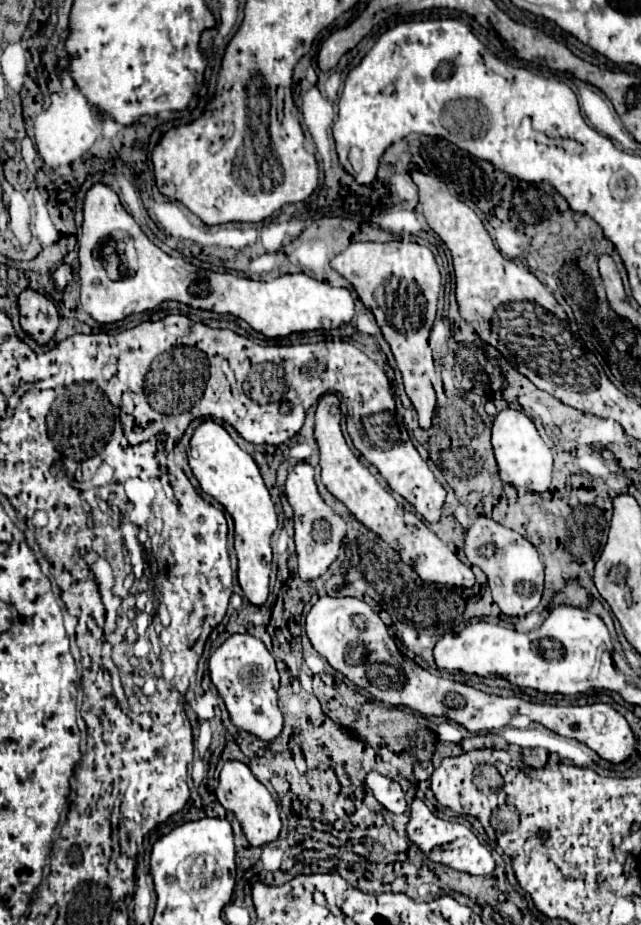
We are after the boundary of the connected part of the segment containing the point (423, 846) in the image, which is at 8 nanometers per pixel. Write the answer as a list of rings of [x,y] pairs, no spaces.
[[[418,798],[410,806],[410,820],[408,820],[406,832],[408,832],[408,838],[432,862],[440,862],[440,864],[444,864],[444,866],[448,866],[452,870],[460,870],[460,872],[468,872],[468,874],[476,874],[476,876],[486,876],[486,874],[490,874],[494,870],[494,860],[492,860],[490,852],[478,842],[478,838],[464,824],[452,824],[452,822],[440,820]]]

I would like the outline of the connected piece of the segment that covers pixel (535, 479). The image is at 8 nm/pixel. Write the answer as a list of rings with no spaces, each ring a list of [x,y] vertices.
[[[504,408],[498,412],[492,424],[492,446],[502,482],[508,482],[516,488],[526,486],[534,492],[548,490],[552,478],[552,452],[540,438],[534,422],[524,412],[512,408]]]

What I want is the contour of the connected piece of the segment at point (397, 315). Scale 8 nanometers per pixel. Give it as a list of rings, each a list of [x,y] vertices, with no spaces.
[[[406,240],[384,244],[354,242],[330,264],[354,286],[362,304],[374,314],[386,342],[392,348],[406,394],[418,412],[418,422],[428,430],[432,426],[436,408],[436,394],[430,382],[430,370],[434,368],[434,362],[432,350],[428,346],[428,332],[436,316],[440,292],[440,272],[434,254],[426,246]]]

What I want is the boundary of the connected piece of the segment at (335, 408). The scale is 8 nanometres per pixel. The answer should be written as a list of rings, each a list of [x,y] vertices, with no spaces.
[[[324,394],[316,406],[316,424],[314,438],[320,448],[320,468],[322,468],[322,484],[328,488],[332,496],[336,496],[366,528],[376,532],[384,542],[388,542],[402,558],[402,562],[410,564],[414,572],[428,582],[446,584],[446,586],[474,586],[472,570],[458,560],[458,556],[412,512],[408,512],[402,504],[394,500],[390,492],[386,492],[376,478],[368,472],[366,466],[358,462],[354,452],[348,448],[342,430],[340,430],[340,402],[334,394]]]

